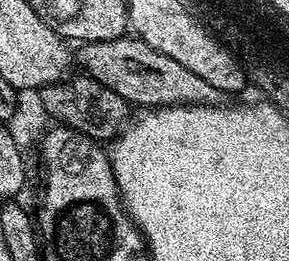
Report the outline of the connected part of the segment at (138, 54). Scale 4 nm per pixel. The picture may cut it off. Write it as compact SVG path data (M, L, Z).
M135 35L109 41L83 42L75 50L74 57L85 74L122 95L122 99L126 99L132 107L219 105L222 101L218 87L210 87L206 79L194 75L194 71L186 71L182 63L170 59L170 55L162 55L162 51L154 51L150 43Z

